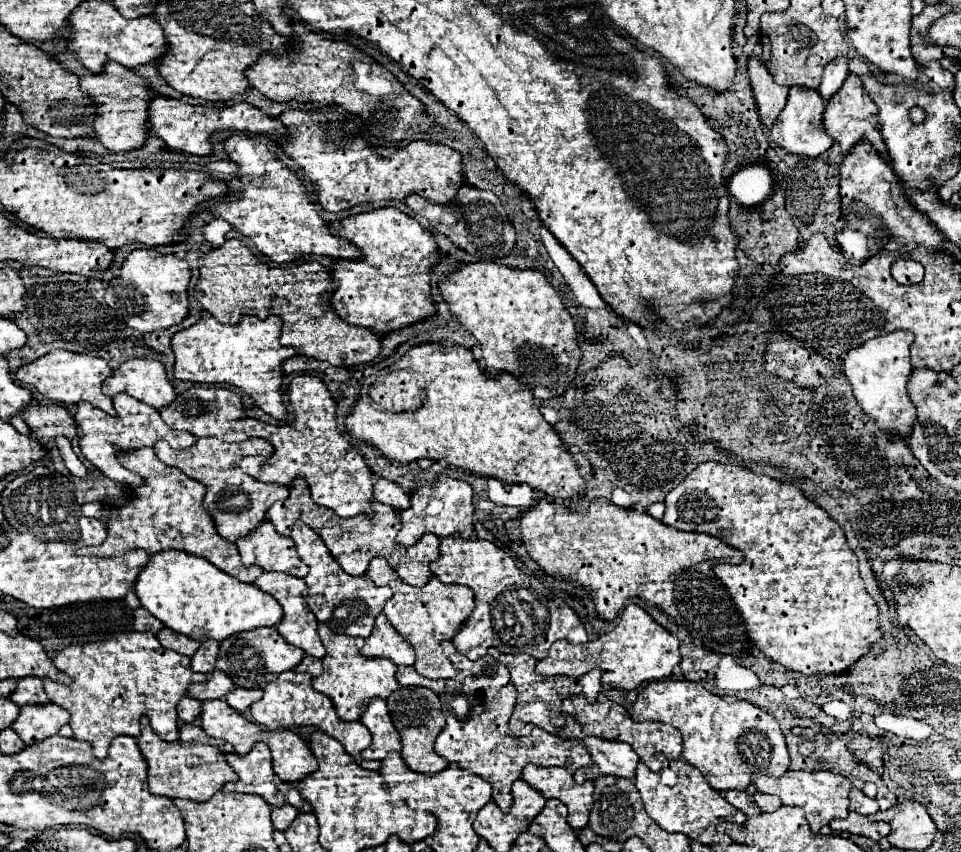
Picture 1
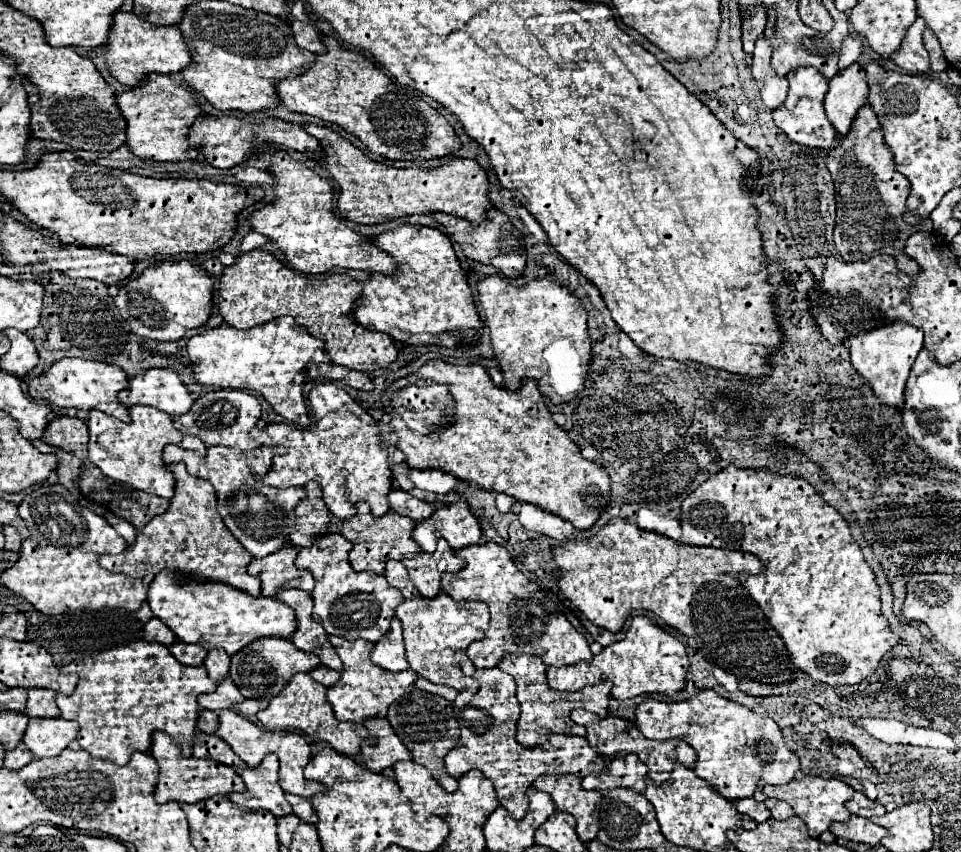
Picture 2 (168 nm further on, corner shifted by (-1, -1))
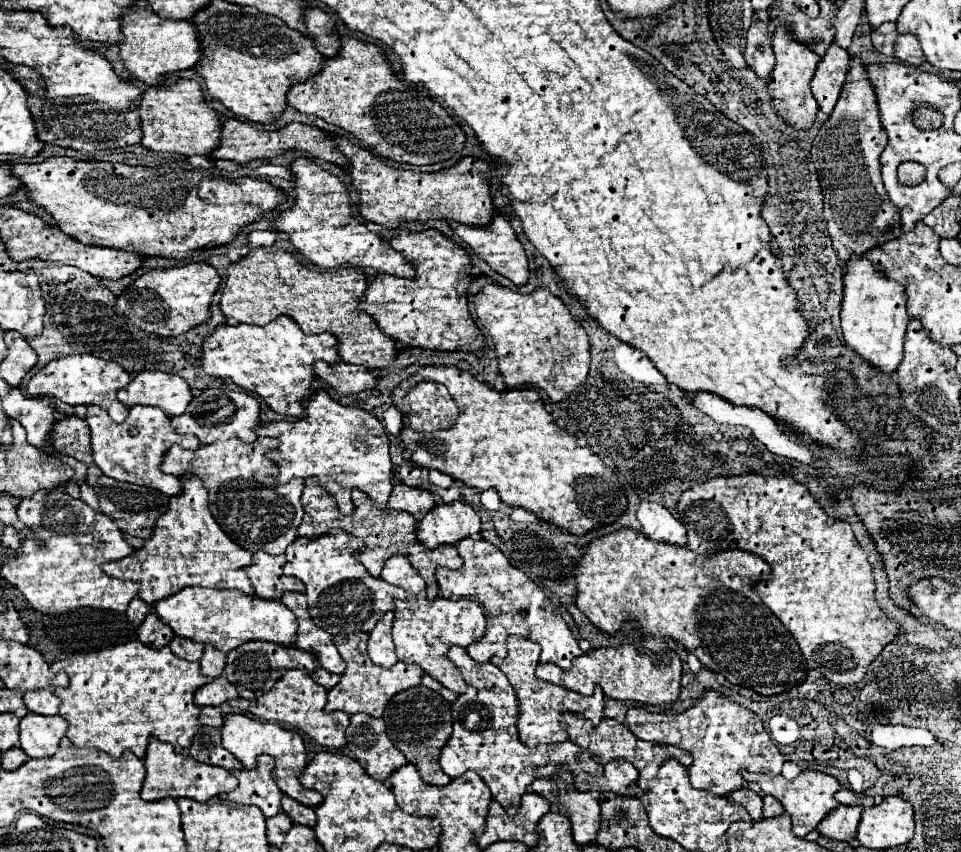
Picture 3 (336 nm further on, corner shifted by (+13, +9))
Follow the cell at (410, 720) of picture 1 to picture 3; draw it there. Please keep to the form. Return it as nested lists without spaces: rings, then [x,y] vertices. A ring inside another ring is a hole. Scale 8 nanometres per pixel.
[[[422,685],[402,691],[402,693],[394,695],[392,701],[386,705],[382,719],[386,721],[388,737],[406,755],[406,759],[418,767],[424,783],[442,787],[452,781],[438,765],[438,755],[452,735],[450,703],[446,699],[442,699],[440,693],[436,693],[428,687],[422,687]],[[442,701],[444,701],[444,711],[442,711]]]

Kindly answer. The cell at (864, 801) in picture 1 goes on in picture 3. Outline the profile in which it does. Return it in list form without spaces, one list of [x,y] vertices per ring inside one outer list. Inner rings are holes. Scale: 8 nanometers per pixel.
[[[840,789],[836,795],[836,801],[842,803],[842,805],[860,805],[860,807],[872,807],[874,805],[874,797],[868,797],[868,795],[862,795],[862,793],[854,793],[850,789]]]

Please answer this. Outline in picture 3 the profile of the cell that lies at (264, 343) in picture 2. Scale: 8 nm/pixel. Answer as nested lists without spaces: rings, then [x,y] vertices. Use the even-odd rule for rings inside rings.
[[[276,317],[264,327],[256,325],[220,325],[202,347],[202,367],[208,375],[232,379],[238,387],[262,397],[268,407],[282,415],[302,415],[304,397],[316,373],[312,369],[314,361],[324,359],[328,363],[338,363],[338,339],[332,333],[306,335],[290,317]]]

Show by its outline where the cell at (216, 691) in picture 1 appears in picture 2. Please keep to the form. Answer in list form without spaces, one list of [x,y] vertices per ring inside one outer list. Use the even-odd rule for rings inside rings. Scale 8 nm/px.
[[[226,677],[214,693],[200,695],[200,707],[210,709],[210,711],[220,711],[220,709],[232,709],[238,703],[242,703],[244,697],[238,691],[238,687],[232,683],[230,677]]]

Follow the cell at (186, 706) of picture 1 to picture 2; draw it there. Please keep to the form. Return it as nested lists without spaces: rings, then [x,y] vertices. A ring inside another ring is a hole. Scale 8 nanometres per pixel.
[[[202,709],[200,717],[198,717],[198,729],[204,733],[214,733],[216,731],[216,723],[218,723],[218,713]]]

